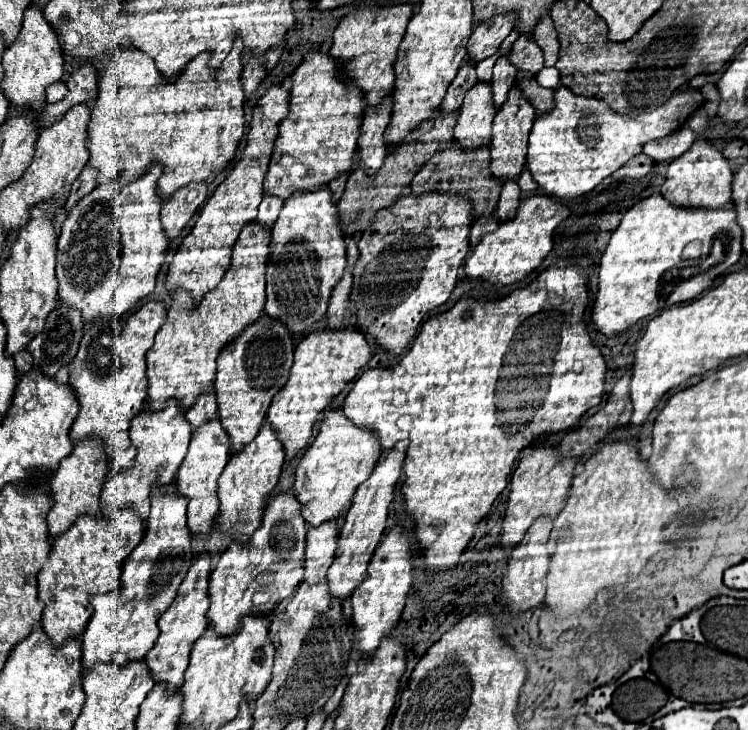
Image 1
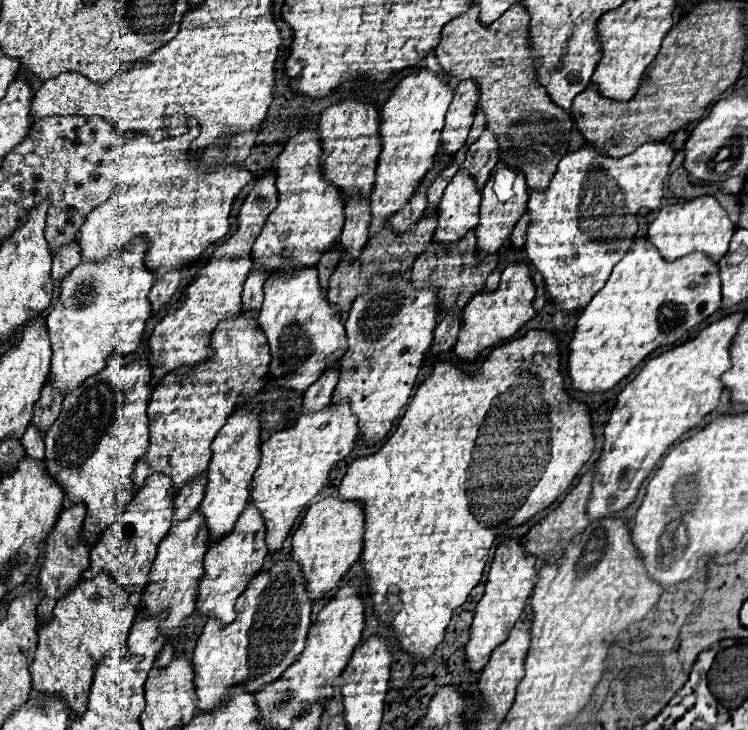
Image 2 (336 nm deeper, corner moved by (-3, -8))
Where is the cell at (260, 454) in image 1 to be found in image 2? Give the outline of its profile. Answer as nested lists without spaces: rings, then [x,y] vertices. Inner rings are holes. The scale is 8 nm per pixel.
[[[251,501],[247,503],[243,515],[237,519],[233,531],[219,539],[219,543],[211,543],[205,555],[205,575],[199,583],[197,591],[197,613],[201,617],[213,617],[221,623],[235,621],[235,601],[247,589],[249,581],[261,571],[263,561],[267,557],[265,545],[265,529],[263,519],[255,509],[251,509]]]

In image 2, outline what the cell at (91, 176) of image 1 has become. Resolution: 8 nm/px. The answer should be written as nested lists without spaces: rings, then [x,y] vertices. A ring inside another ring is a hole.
[[[77,241],[59,249],[59,253],[53,255],[53,267],[51,267],[51,281],[55,287],[61,287],[63,279],[81,263],[79,257],[79,245]]]

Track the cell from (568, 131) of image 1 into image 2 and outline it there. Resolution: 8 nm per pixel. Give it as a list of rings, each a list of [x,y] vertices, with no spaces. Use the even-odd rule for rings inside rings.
[[[661,141],[661,143],[645,143],[641,145],[637,151],[625,155],[623,159],[611,159],[611,157],[605,157],[605,155],[599,155],[591,145],[585,145],[581,147],[579,151],[575,153],[569,153],[567,157],[563,157],[563,161],[559,163],[559,169],[555,173],[555,177],[551,179],[551,185],[547,187],[547,191],[533,191],[531,197],[529,197],[529,203],[527,203],[527,213],[529,213],[529,227],[527,227],[527,241],[525,241],[525,255],[529,259],[529,263],[543,275],[543,281],[545,281],[545,291],[551,299],[551,303],[555,305],[555,309],[559,311],[565,311],[565,313],[575,313],[579,309],[585,309],[589,305],[589,301],[595,297],[597,291],[603,289],[605,281],[609,279],[611,275],[611,269],[623,259],[623,255],[631,249],[635,237],[637,237],[637,219],[635,215],[639,213],[641,207],[645,209],[659,209],[661,205],[661,199],[663,199],[663,185],[665,185],[665,177],[667,177],[667,171],[669,171],[669,165],[673,161],[673,147],[667,143],[667,141]]]

